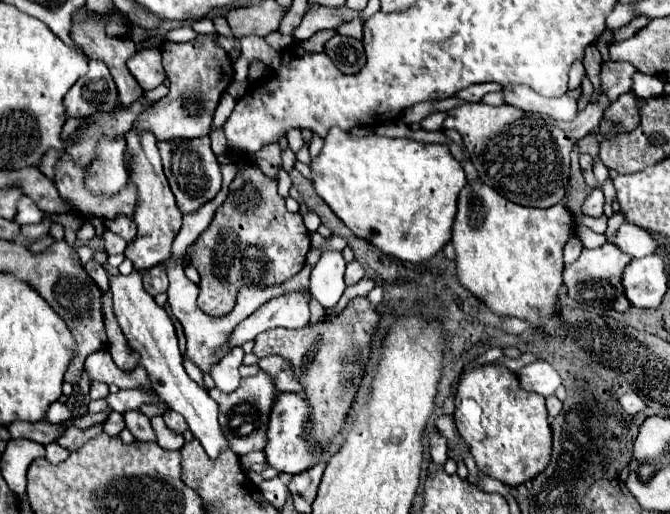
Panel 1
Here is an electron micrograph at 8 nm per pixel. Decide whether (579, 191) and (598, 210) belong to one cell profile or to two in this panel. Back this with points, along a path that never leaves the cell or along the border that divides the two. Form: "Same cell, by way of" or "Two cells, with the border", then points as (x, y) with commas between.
Two cells, with the border (585, 215), (583, 207), (586, 203), (586, 200), (590, 197), (590, 194), (592, 193), (593, 189)

